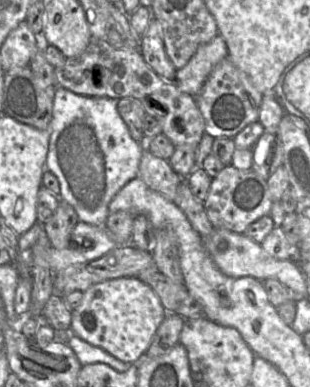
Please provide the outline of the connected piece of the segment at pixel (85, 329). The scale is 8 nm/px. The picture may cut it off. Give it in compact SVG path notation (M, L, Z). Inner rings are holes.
M138 278L110 279L94 284L83 292L81 303L72 311L70 331L122 362L137 364L149 349L167 314L153 289Z

